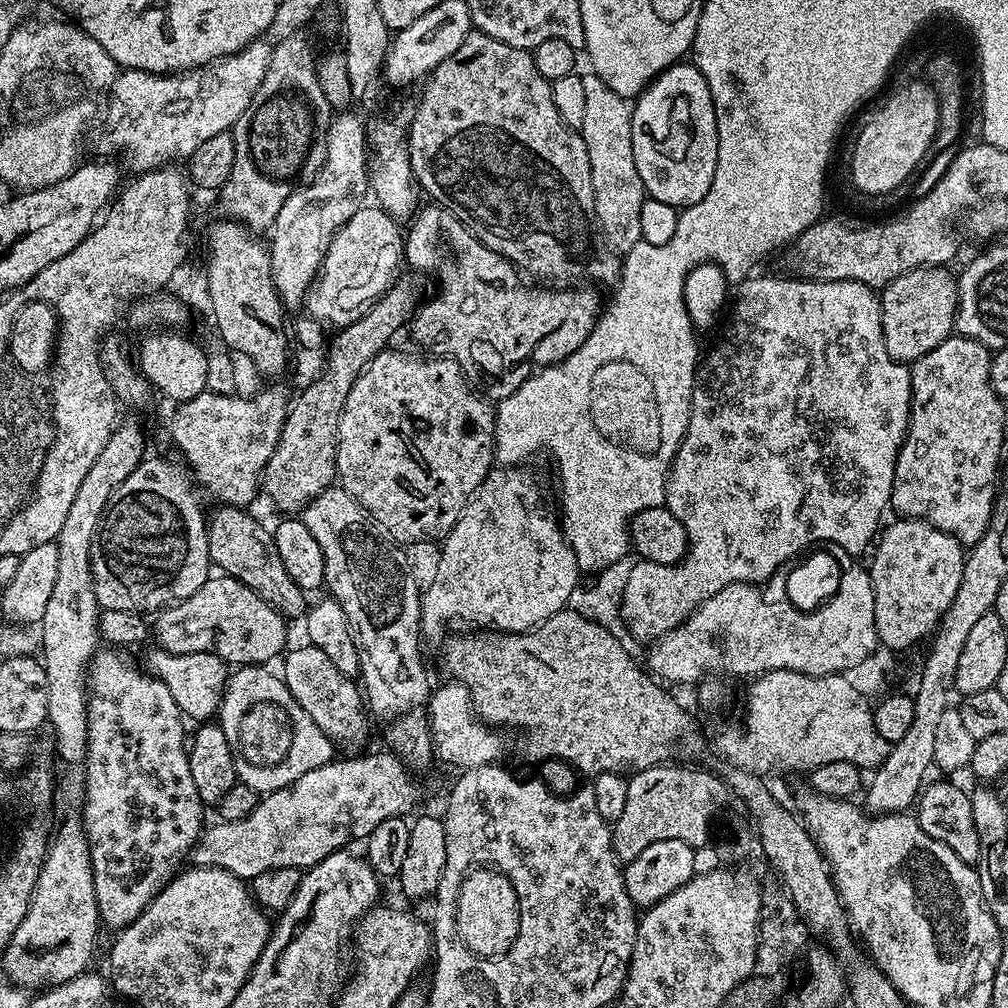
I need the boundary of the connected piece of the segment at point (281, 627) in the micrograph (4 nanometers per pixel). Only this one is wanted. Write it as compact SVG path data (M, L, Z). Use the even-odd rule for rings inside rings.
M223 574L217 577L217 580L210 578L198 586L190 598L177 600L155 617L155 643L165 652L174 654L214 652L229 666L267 665L267 660L279 657L285 651L284 643L288 640L288 628L284 625L286 617L242 581Z

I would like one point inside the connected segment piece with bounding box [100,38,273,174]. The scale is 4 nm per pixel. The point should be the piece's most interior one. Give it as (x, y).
(154, 118)

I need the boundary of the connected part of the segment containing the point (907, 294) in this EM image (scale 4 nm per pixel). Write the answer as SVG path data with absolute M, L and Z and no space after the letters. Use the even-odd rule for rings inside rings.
M944 266L915 268L890 282L879 293L886 350L901 362L915 362L953 335L958 280Z

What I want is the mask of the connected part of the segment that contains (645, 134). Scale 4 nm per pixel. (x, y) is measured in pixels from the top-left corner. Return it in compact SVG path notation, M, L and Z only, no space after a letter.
M671 64L635 97L632 104L632 145L638 178L642 178L644 191L651 199L653 196L668 208L683 210L706 198L706 190L710 190L710 182L714 182L714 170L718 166L718 126L710 86L706 86L706 78L702 78L695 64Z

